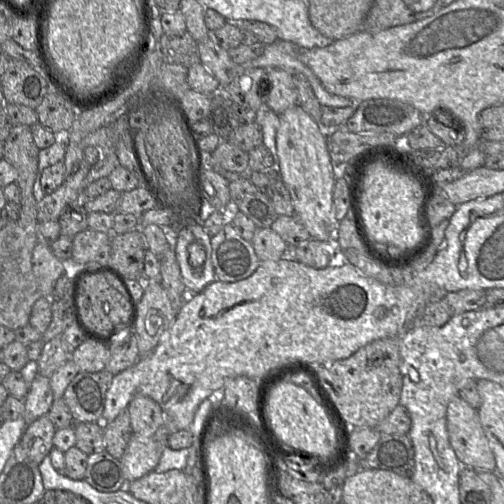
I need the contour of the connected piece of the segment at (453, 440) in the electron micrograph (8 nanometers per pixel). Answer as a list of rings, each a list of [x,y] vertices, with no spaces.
[[[459,396],[453,397],[447,406],[446,428],[450,444],[463,467],[476,472],[495,470],[495,458],[478,412]]]

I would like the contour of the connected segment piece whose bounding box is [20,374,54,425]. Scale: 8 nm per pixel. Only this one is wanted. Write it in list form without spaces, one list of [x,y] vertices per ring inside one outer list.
[[[38,374],[29,384],[29,391],[24,398],[25,412],[23,414],[26,424],[48,414],[54,401],[49,377]]]

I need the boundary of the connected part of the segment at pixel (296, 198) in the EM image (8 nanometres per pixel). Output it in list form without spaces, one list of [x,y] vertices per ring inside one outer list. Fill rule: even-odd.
[[[294,105],[279,115],[276,147],[277,169],[291,195],[295,216],[305,226],[311,239],[326,242],[339,222],[335,219],[333,205],[338,169],[329,155],[327,132],[300,105]]]

